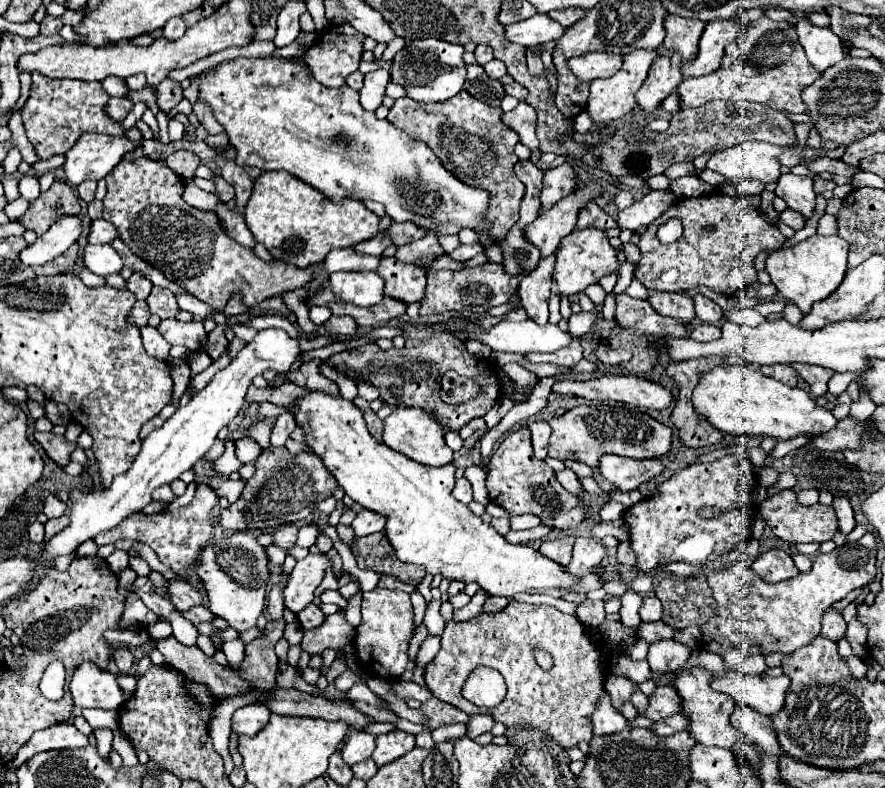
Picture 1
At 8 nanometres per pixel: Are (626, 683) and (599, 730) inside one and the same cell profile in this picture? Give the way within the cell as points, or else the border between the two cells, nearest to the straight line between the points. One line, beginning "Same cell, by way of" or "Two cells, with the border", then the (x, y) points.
Two cells, with the border (605, 691), (608, 691), (608, 694), (610, 694), (613, 707), (617, 708), (620, 711)

